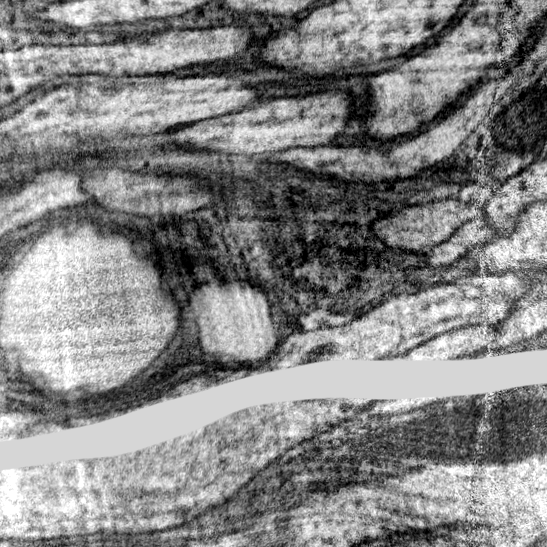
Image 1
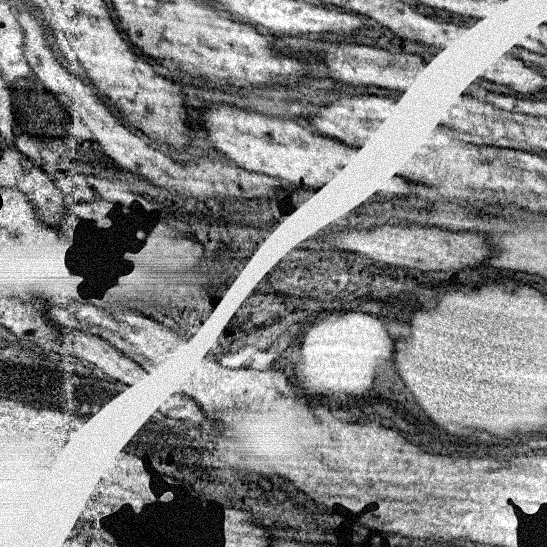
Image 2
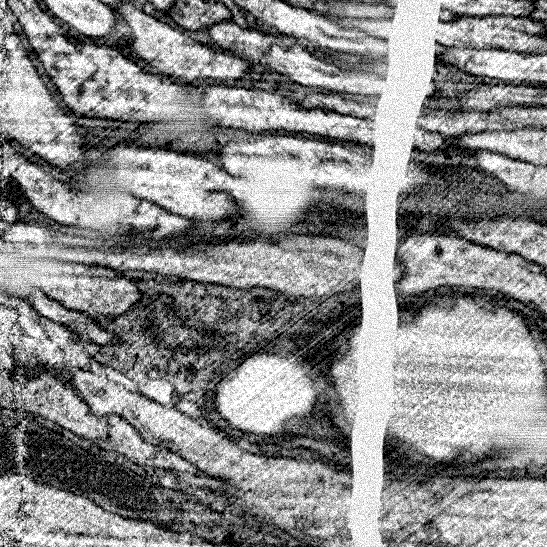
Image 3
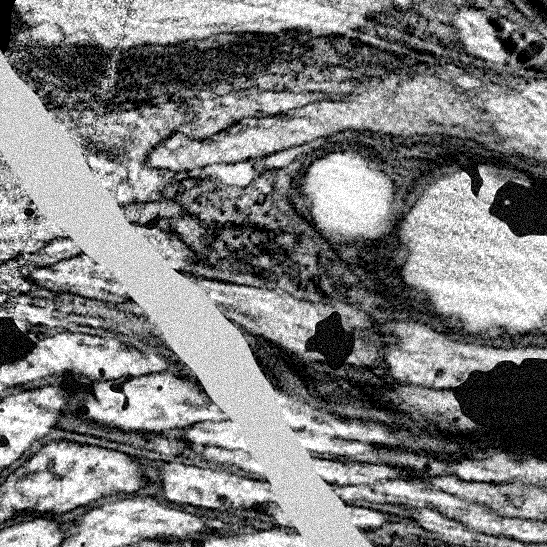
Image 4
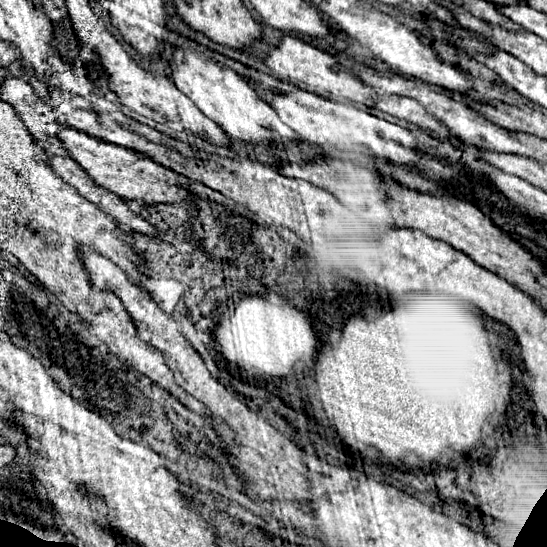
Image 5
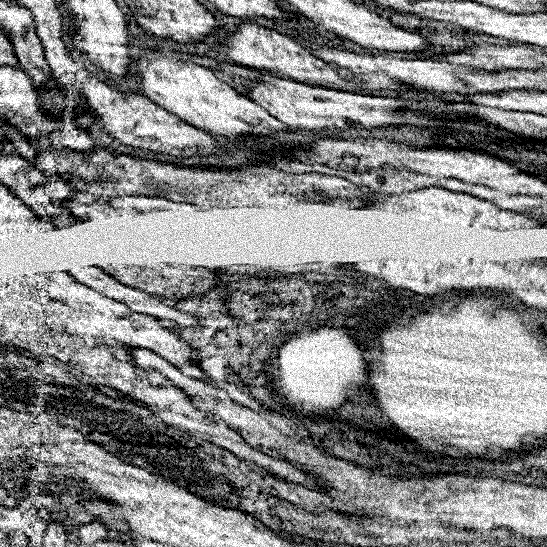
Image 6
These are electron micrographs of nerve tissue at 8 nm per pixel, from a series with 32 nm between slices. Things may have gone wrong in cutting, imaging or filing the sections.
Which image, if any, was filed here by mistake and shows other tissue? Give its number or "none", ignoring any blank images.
none

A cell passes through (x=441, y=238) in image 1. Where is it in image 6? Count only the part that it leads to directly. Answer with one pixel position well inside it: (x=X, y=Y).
(x=147, y=269)

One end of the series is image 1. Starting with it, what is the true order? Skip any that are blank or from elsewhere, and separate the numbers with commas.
1, 2, 3, 4, 5, 6

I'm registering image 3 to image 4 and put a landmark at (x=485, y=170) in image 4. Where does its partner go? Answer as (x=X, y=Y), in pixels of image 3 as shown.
(x=435, y=452)

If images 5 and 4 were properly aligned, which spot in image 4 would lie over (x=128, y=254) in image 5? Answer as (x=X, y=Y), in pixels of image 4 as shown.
(x=188, y=183)

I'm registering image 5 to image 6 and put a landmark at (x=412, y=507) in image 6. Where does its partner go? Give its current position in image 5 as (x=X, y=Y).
(x=309, y=486)

